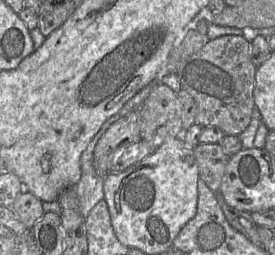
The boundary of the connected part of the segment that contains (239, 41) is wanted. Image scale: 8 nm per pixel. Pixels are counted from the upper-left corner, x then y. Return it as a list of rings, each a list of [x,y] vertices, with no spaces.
[[[245,32],[245,35],[226,35],[209,40],[176,70],[182,89],[196,101],[196,124],[218,127],[226,135],[234,136],[239,136],[250,124],[255,109],[254,87],[258,67],[252,61],[249,35]]]

